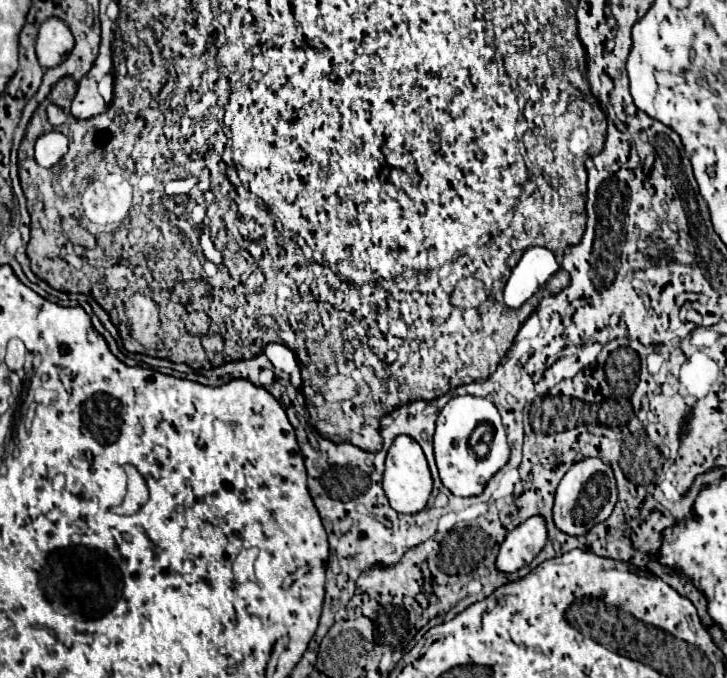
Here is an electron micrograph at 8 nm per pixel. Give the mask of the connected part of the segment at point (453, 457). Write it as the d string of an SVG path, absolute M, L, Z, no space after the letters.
M455 396L447 402L437 418L433 444L441 482L455 496L479 496L491 476L507 464L511 452L497 408L487 398L475 396Z

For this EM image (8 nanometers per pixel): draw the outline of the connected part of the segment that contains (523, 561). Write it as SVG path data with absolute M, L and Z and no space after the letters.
M535 514L513 528L503 540L497 556L497 568L501 572L515 572L529 566L531 560L541 552L547 542L545 518Z

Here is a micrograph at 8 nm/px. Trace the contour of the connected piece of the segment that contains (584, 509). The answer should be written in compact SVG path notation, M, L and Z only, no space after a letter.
M583 458L575 462L559 482L553 506L553 520L557 528L563 530L565 534L583 536L595 524L609 518L615 502L617 502L617 486L611 466L601 458Z

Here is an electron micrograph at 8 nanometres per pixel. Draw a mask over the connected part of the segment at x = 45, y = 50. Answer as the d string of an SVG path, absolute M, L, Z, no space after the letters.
M47 18L37 36L37 58L43 68L53 68L69 56L73 50L73 34L69 26L59 18Z

